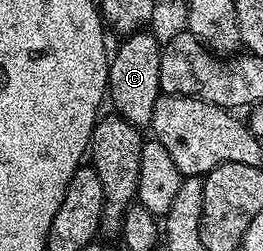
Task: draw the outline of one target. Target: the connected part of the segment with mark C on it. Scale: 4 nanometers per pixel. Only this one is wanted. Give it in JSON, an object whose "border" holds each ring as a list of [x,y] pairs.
{"border":[[[149,30],[132,32],[120,41],[121,45],[112,49],[109,58],[108,103],[113,103],[112,111],[121,116],[131,126],[142,130],[148,129],[153,123],[155,102],[162,96],[159,86],[159,58],[161,44],[149,33]]]}

